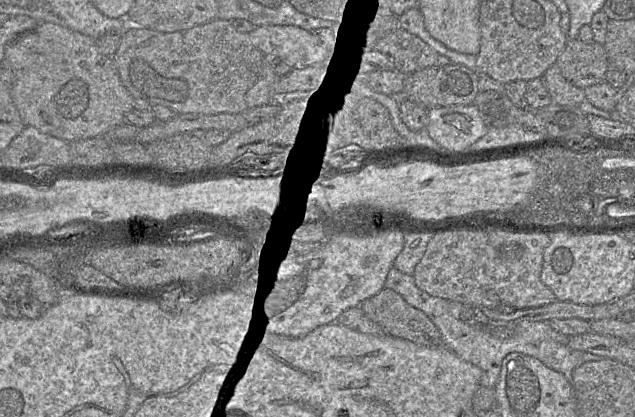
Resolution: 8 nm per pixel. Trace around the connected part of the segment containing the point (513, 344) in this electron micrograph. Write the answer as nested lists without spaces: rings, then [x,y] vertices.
[[[392,267],[386,277],[385,288],[399,293],[411,306],[424,312],[441,332],[443,344],[464,361],[482,370],[480,386],[494,388],[499,380],[504,358],[513,352],[534,357],[547,367],[562,373],[572,383],[573,370],[588,361],[605,359],[588,352],[571,349],[569,336],[554,330],[546,321],[517,320],[506,326],[488,326],[481,323],[468,324],[460,319],[464,303],[431,296],[415,283],[413,275],[405,274]]]

